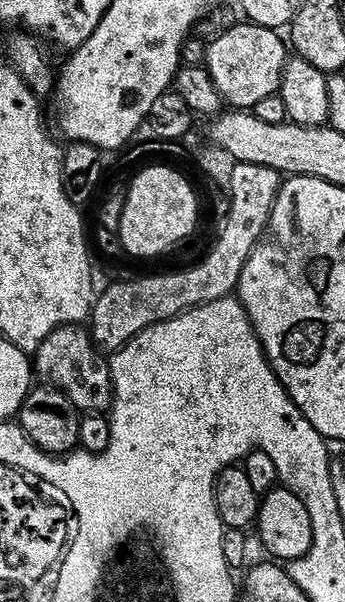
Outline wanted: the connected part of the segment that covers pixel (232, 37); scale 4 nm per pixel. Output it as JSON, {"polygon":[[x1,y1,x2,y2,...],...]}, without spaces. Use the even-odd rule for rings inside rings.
{"polygon":[[243,24,217,35,216,42,208,49,206,72,225,106,233,105,236,111,252,111,262,99,273,96,279,90,290,53,286,45,284,50,279,32,263,29,260,25]]}

